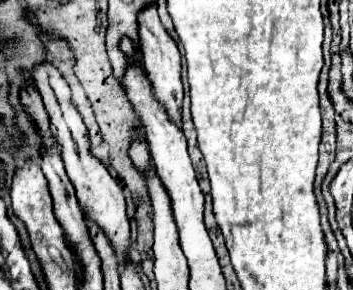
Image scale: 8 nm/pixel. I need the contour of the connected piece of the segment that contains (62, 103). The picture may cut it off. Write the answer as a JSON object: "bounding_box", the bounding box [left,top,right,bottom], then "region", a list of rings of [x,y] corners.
{"bounding_box":[34,64,130,264],"region":[[[36,64],[34,80],[36,80],[36,88],[44,100],[44,106],[50,114],[54,134],[56,134],[58,142],[62,144],[62,160],[66,164],[66,174],[76,188],[76,198],[82,208],[82,214],[86,220],[94,222],[106,234],[120,264],[124,264],[124,260],[128,260],[128,256],[130,256],[130,222],[126,216],[126,202],[124,202],[122,186],[108,174],[106,166],[96,156],[90,154],[88,130],[86,130],[78,110],[70,102],[70,88],[64,82],[64,78],[60,76],[60,72],[56,68],[52,68],[50,64]]]}

